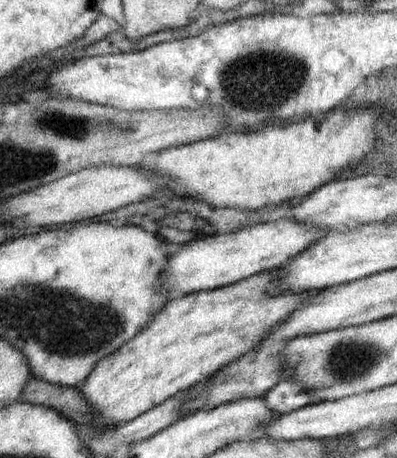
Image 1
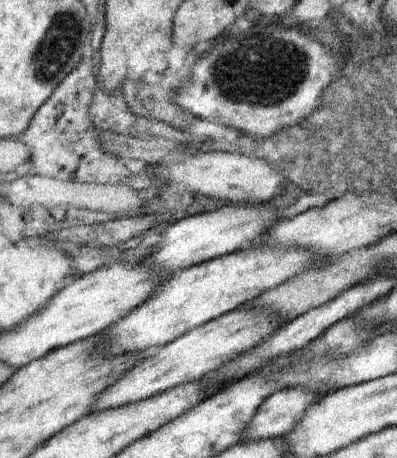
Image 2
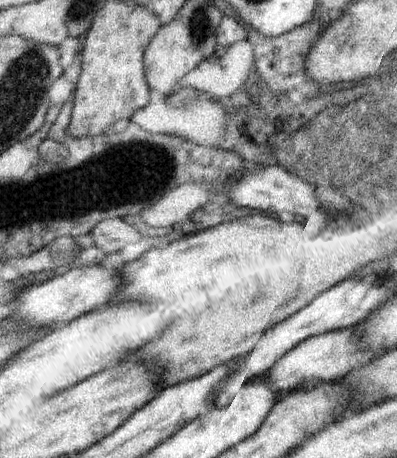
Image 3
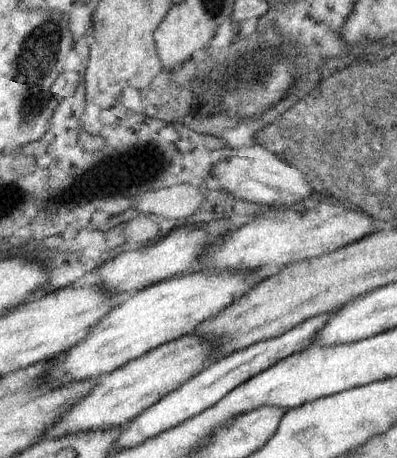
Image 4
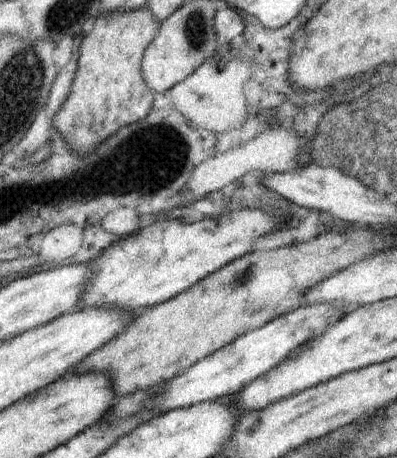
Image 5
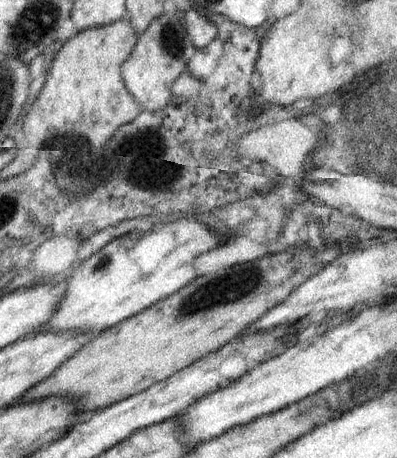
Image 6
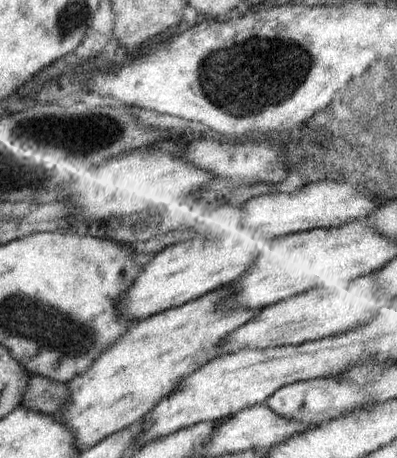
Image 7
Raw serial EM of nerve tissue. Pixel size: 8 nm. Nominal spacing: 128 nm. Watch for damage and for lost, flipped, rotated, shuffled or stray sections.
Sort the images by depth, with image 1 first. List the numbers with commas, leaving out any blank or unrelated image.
1, 7, 2, 4, 3, 5, 6

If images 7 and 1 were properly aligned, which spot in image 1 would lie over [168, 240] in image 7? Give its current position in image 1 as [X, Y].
[167, 234]

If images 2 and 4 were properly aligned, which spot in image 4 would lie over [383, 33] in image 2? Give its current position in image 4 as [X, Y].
[375, 30]

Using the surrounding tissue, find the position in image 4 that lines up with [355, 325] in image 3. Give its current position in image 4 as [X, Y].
[356, 339]

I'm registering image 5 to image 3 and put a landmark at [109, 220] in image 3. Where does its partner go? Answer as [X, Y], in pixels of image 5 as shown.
[122, 208]

